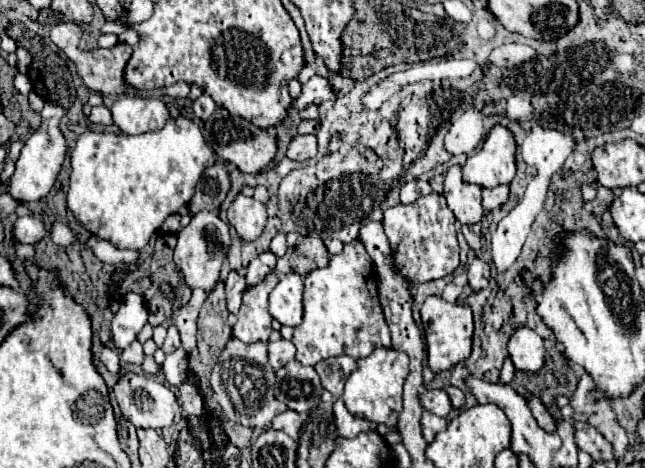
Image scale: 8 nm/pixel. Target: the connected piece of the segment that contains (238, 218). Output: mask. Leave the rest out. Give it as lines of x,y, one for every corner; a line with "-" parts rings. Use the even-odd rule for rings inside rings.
240,193
228,207
228,223
244,241
254,241
264,231
266,207
254,197
246,197

